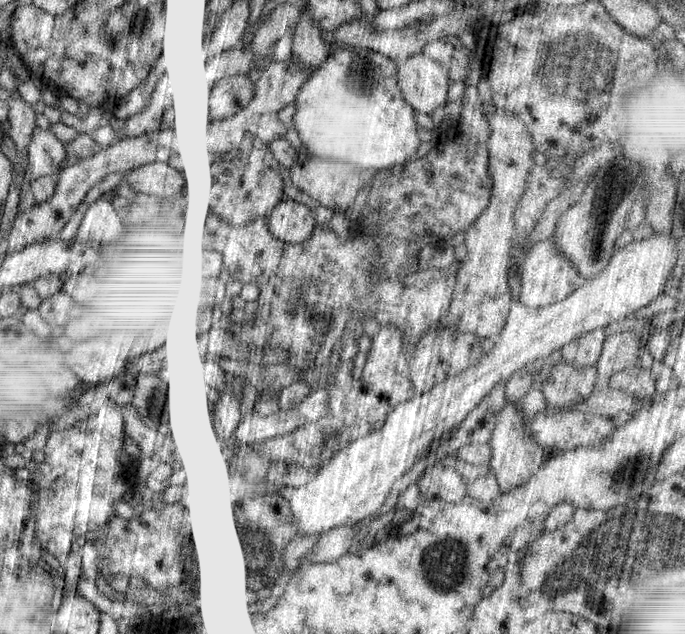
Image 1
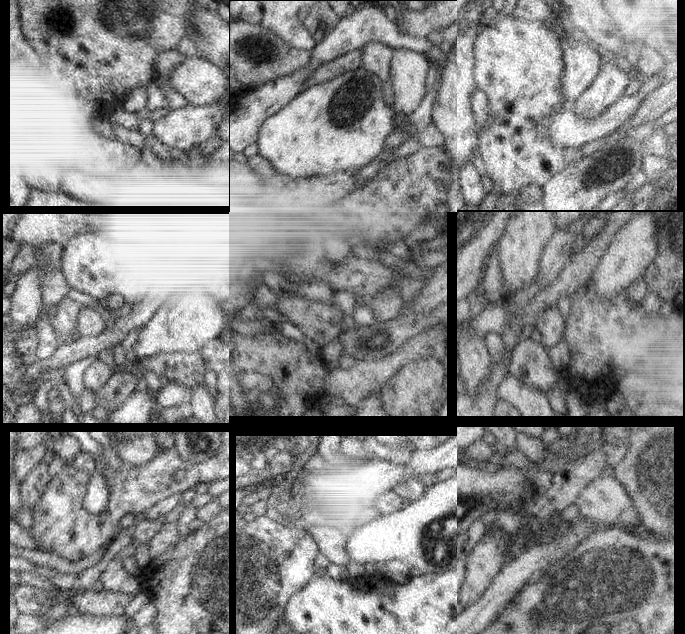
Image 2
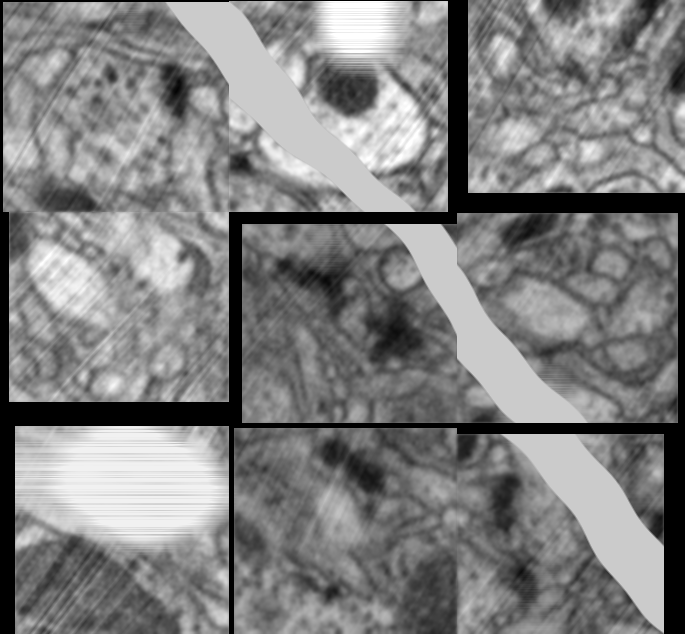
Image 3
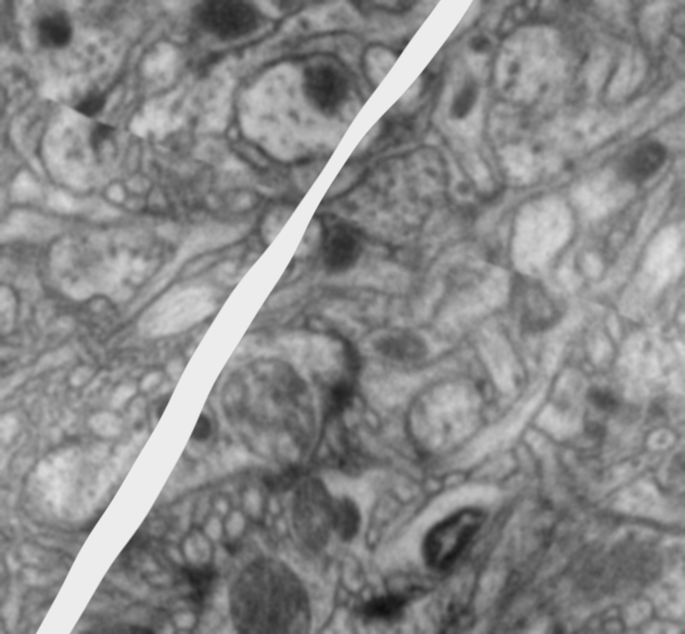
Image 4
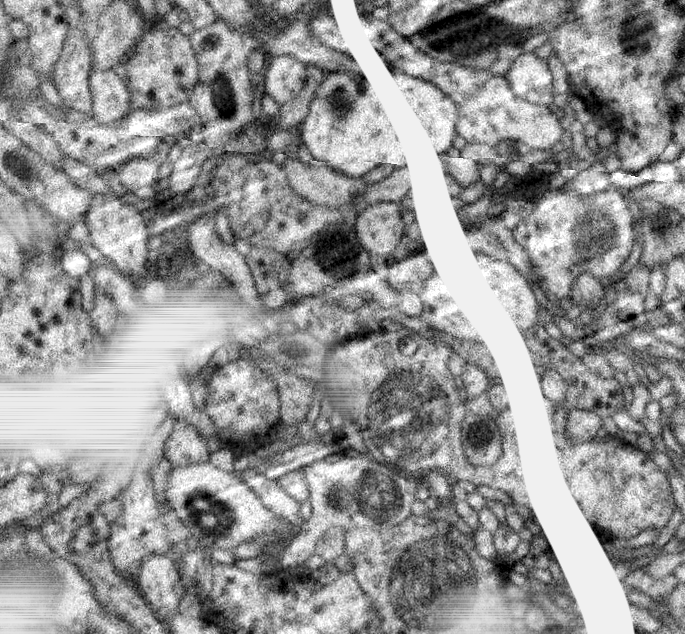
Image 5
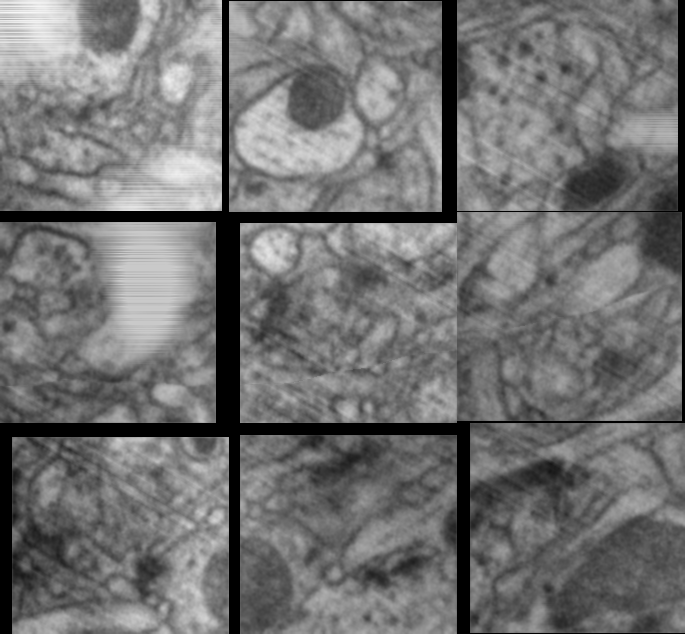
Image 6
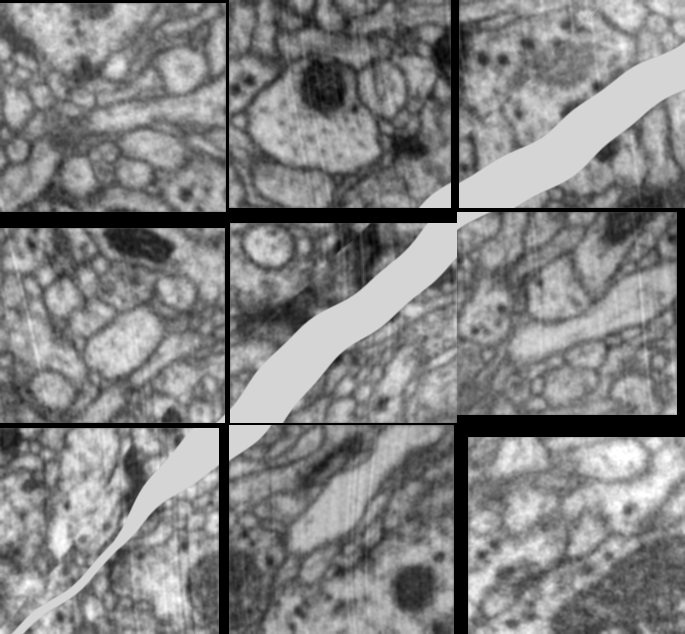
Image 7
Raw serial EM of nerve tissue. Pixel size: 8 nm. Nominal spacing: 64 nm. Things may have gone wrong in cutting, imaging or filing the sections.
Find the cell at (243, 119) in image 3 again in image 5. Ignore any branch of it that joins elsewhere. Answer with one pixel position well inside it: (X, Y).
(283, 78)

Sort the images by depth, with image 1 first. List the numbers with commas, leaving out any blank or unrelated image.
1, 7, 3, 6, 2, 4, 5

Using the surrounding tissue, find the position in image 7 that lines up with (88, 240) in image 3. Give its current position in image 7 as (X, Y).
(631, 259)

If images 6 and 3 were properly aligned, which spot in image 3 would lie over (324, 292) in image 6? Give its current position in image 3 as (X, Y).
(354, 299)

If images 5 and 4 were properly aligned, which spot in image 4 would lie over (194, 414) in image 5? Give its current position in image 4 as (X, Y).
(495, 435)

